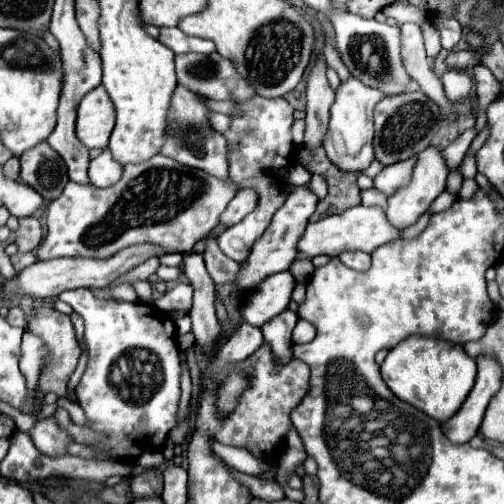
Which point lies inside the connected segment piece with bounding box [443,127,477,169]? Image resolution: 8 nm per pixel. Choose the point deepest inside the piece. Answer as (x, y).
(454, 154)

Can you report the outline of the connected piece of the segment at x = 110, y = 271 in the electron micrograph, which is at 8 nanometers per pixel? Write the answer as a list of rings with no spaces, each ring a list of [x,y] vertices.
[[[131,245],[107,259],[89,259],[89,257],[57,257],[49,261],[37,261],[23,269],[19,275],[7,281],[5,295],[31,295],[35,299],[55,299],[59,293],[79,287],[107,287],[117,277],[129,273],[139,263],[147,261],[149,257],[161,257],[167,251],[159,245]]]

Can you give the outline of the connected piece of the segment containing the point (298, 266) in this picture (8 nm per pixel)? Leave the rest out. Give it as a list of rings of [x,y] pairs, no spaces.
[[[301,259],[301,261],[297,261],[297,263],[293,265],[293,269],[289,269],[289,271],[291,271],[291,275],[293,275],[299,283],[305,283],[305,281],[309,279],[309,275],[315,271],[315,267],[313,267],[311,259]]]

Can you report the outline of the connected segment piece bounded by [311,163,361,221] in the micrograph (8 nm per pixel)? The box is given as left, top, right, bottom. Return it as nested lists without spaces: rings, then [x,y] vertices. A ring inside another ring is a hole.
[[[327,163],[325,177],[329,177],[327,179],[329,193],[327,193],[325,199],[319,201],[317,211],[313,213],[311,221],[319,221],[319,219],[323,219],[327,215],[341,213],[341,211],[361,203],[359,187],[357,187],[357,181],[355,181],[355,173],[343,173],[339,169],[335,169],[331,163]]]

